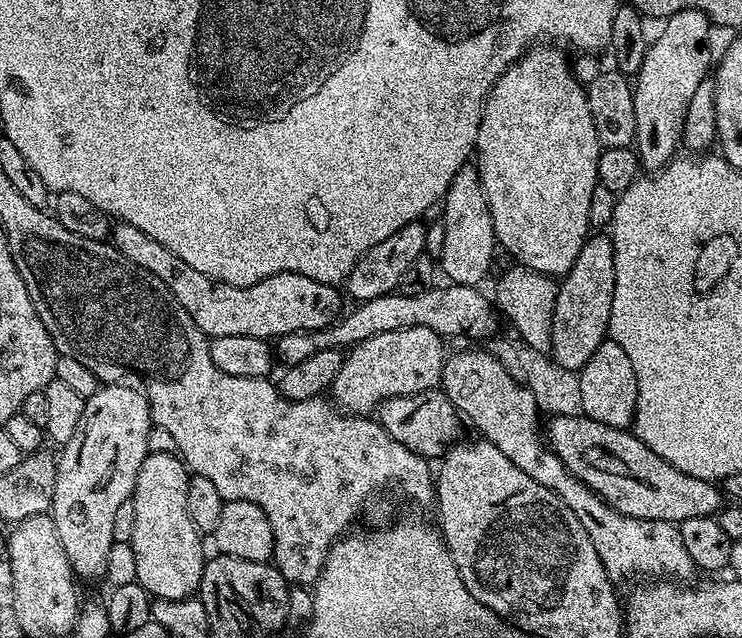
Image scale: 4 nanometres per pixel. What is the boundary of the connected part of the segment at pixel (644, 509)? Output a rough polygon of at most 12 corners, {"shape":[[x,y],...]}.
{"shape":[[553,416],[552,451],[639,520],[715,516],[721,489],[635,431]]}

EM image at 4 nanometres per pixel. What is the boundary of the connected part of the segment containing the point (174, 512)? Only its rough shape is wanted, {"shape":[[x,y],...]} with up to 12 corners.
{"shape":[[149,452],[132,492],[135,583],[197,595],[206,555],[190,522],[190,472]]}

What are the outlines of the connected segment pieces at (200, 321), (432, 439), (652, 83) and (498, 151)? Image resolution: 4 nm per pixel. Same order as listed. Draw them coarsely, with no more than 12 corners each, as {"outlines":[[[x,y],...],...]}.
{"outlines":[[[119,222],[110,242],[162,278],[205,336],[277,337],[342,316],[341,289],[283,272],[239,288]],[[439,387],[384,401],[394,442],[425,458],[461,439],[462,417]],[[697,8],[663,21],[634,77],[640,167],[659,173],[714,64]],[[563,47],[494,82],[474,163],[496,243],[553,278],[602,145]]]}

